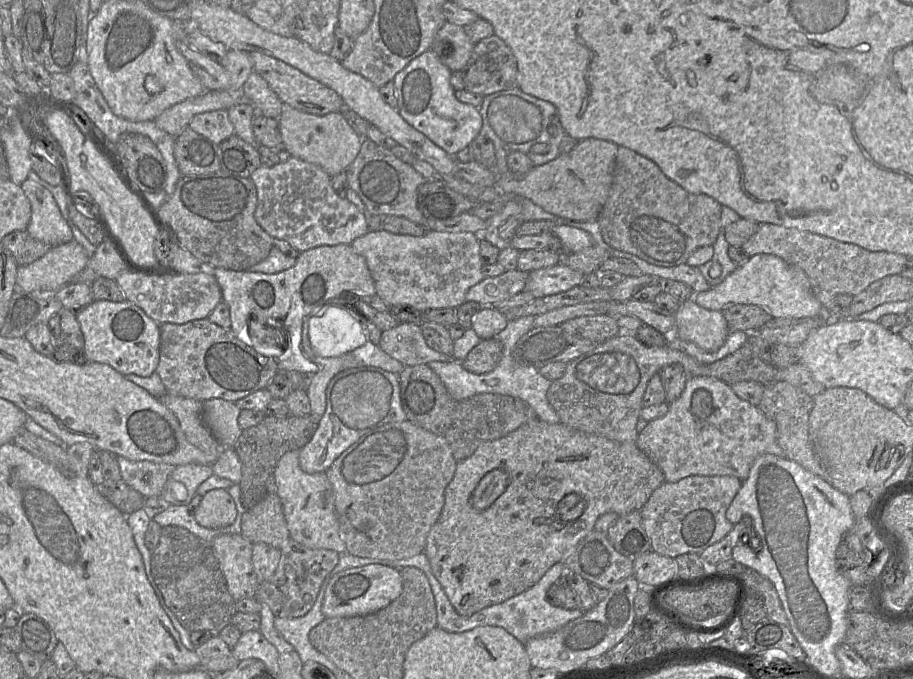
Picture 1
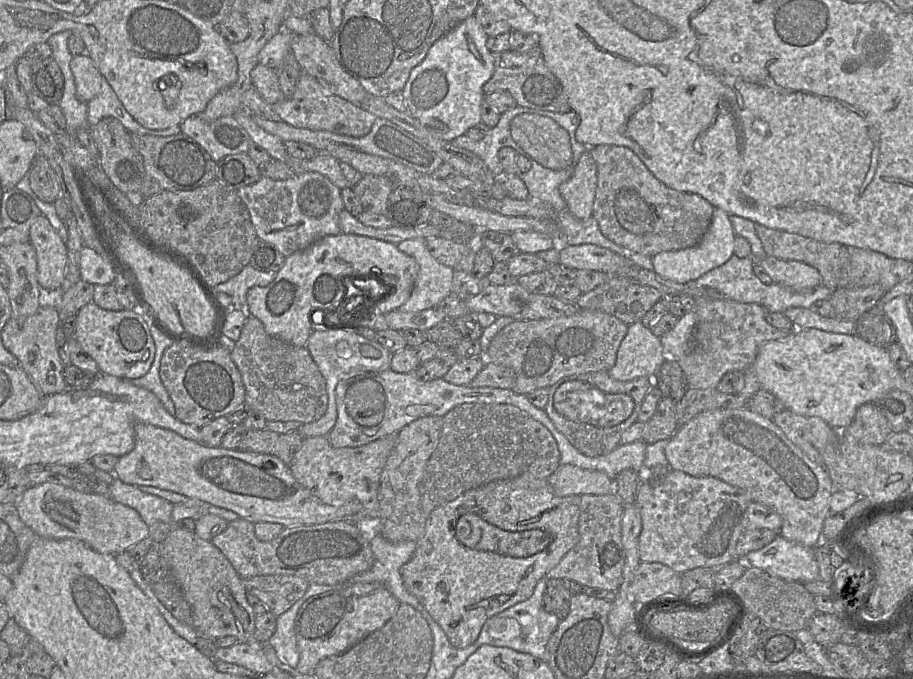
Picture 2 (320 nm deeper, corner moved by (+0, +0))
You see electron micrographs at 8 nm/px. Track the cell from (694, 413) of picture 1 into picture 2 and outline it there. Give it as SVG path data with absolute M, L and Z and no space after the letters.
M749 408L705 411L678 427L665 447L665 456L671 470L682 471L694 477L711 476L732 486L750 491L752 500L777 512L782 525L779 535L809 547L822 542L824 520L830 512L829 498L834 484L822 464L812 461L770 419Z

